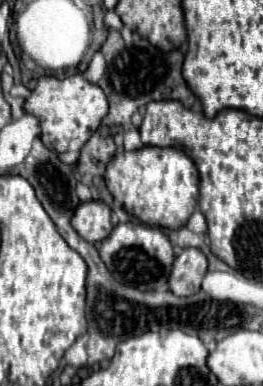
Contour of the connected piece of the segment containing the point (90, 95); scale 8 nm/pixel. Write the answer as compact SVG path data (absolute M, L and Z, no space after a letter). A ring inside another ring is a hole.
M74 74L64 80L54 76L42 76L38 86L32 90L30 98L24 104L28 114L38 116L42 128L42 142L58 152L58 158L64 164L76 164L80 158L80 148L88 142L88 138L98 130L102 118L108 114L108 98L98 84L86 80L84 74Z

